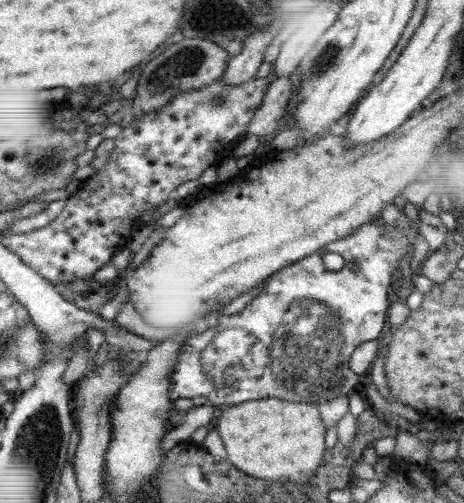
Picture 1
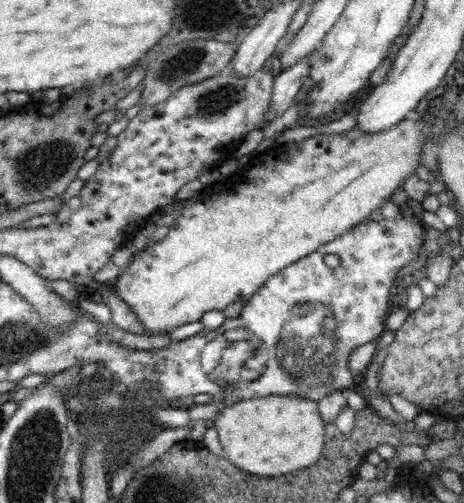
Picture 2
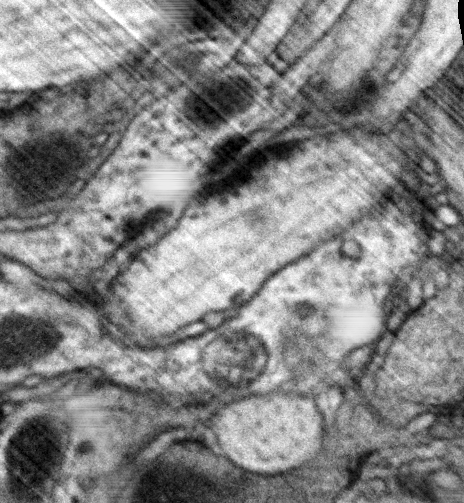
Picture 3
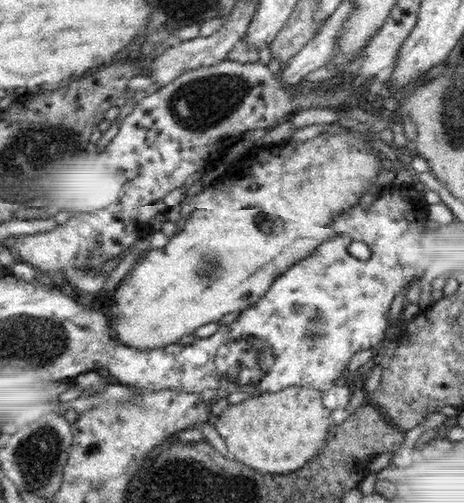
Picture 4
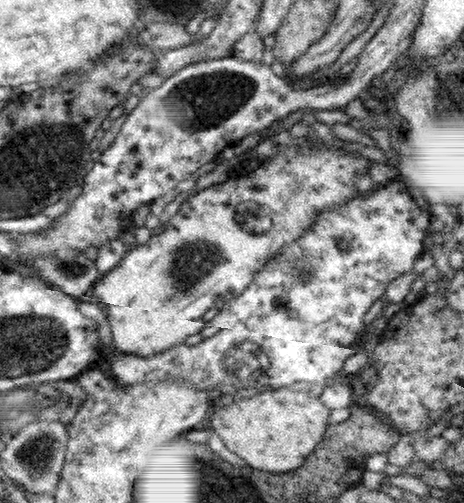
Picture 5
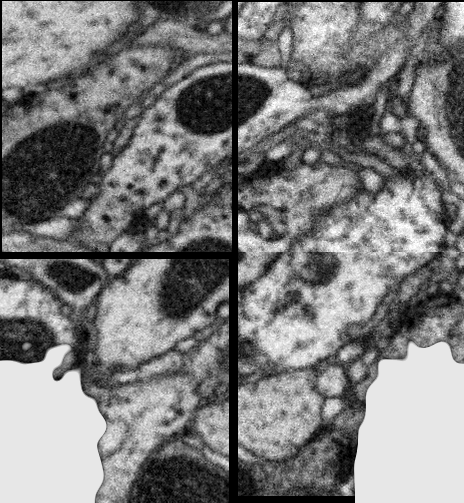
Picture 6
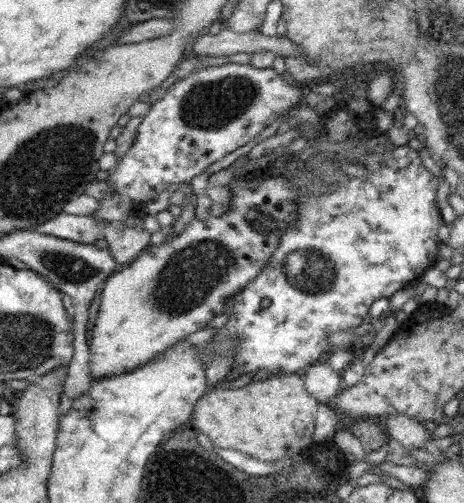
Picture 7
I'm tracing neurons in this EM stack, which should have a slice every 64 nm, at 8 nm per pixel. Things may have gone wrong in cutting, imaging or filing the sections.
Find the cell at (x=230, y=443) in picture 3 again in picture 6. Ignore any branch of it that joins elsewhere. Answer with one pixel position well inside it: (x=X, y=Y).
(x=276, y=417)

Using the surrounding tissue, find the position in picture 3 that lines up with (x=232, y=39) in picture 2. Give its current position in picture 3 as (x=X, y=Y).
(x=232, y=39)

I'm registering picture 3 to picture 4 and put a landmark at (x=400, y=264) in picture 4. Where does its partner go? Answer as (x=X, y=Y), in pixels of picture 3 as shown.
(x=392, y=262)

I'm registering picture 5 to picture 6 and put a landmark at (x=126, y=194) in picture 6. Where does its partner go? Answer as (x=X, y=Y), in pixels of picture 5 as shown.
(x=117, y=192)

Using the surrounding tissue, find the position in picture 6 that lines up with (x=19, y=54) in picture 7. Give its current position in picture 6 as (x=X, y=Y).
(x=20, y=54)

